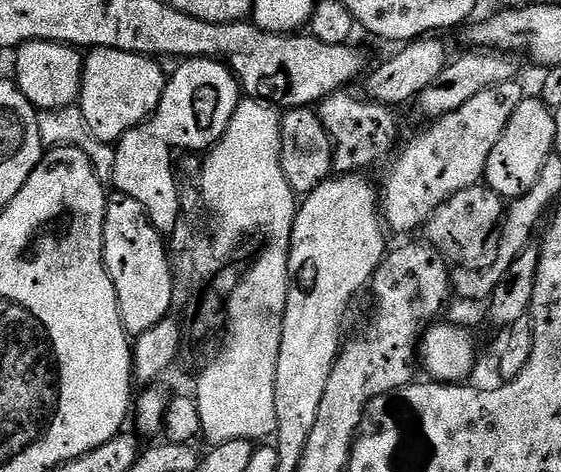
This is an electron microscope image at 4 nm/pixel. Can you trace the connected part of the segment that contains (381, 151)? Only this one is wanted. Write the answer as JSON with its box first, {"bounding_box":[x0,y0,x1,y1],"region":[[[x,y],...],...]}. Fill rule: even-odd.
{"bounding_box":[316,91,398,175],"region":[[[339,91],[327,97],[317,106],[316,112],[322,118],[322,125],[330,142],[334,144],[333,172],[341,175],[355,171],[370,171],[377,161],[382,161],[394,149],[398,137],[398,117],[389,105],[381,105],[369,99],[361,99],[354,91]]]}

